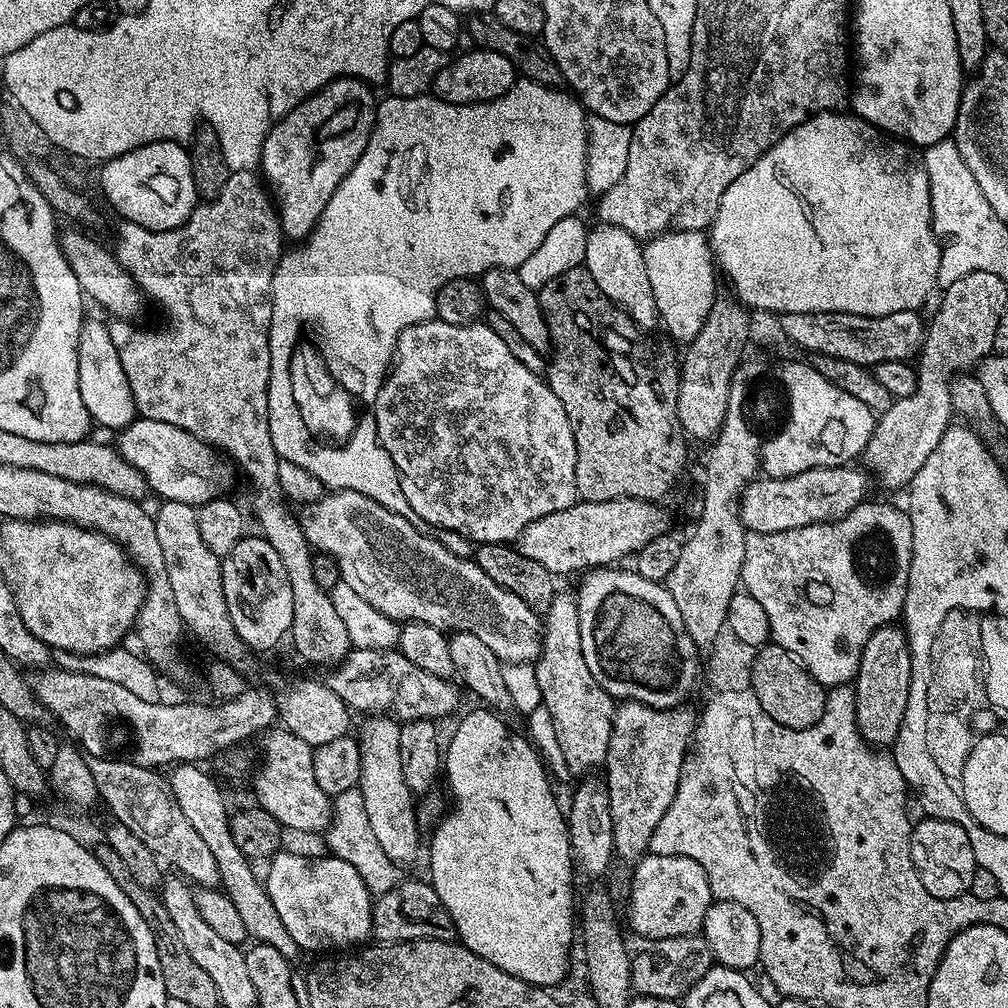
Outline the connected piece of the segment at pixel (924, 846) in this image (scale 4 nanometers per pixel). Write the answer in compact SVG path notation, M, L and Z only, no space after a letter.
M917 819L912 830L910 854L918 870L918 878L922 878L922 886L926 886L934 898L949 900L970 893L970 882L974 882L977 866L970 838L966 838L966 830L962 830L962 826L945 820Z

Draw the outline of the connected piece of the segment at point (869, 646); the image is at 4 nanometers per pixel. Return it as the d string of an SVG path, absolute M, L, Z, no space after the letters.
M899 623L883 624L866 642L854 681L856 725L861 738L873 746L890 746L898 738L906 698L910 698L910 650L908 635Z

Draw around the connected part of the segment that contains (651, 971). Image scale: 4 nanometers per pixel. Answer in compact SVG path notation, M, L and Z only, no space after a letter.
M686 934L678 938L662 938L651 941L645 952L631 957L632 991L638 996L650 998L674 998L680 1000L697 982L714 967L710 942L703 934Z

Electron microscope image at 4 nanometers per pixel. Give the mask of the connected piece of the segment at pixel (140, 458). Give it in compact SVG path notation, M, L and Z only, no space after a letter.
M140 416L119 429L118 436L120 456L126 458L134 470L141 472L149 489L153 493L156 491L161 501L173 500L199 506L223 493L220 491L228 480L229 465L217 449L194 434L178 426L170 426L170 422L154 422L154 418Z

